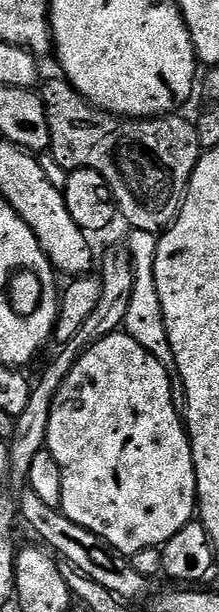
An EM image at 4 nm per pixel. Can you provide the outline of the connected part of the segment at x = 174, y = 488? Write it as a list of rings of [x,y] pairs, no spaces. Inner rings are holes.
[[[115,333],[96,341],[76,361],[74,368],[68,377],[65,377],[63,384],[52,401],[51,416],[48,417],[48,429],[45,450],[56,457],[56,465],[62,470],[62,514],[67,515],[76,525],[84,525],[92,533],[96,533],[108,545],[112,545],[127,557],[134,557],[137,551],[146,551],[149,547],[161,548],[162,544],[176,537],[184,525],[192,522],[196,515],[198,506],[198,482],[196,481],[196,469],[192,461],[192,449],[190,448],[190,436],[186,430],[183,416],[180,414],[180,407],[174,404],[174,391],[170,388],[172,375],[167,367],[160,365],[144,345],[140,345],[134,338],[125,333]]]

